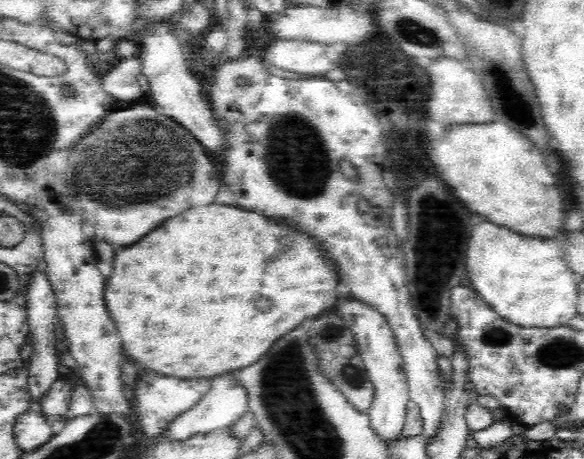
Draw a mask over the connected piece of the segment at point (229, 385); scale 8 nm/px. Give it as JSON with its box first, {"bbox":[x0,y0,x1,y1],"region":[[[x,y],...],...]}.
{"bbox":[164,377,250,439],"region":[[[214,377],[212,379],[212,389],[188,411],[184,411],[182,415],[178,415],[170,427],[168,433],[164,435],[166,439],[190,439],[194,435],[204,435],[204,433],[212,433],[218,429],[224,429],[228,425],[236,425],[236,421],[250,409],[248,407],[248,391],[246,387],[236,379],[228,379],[228,377]]]}

